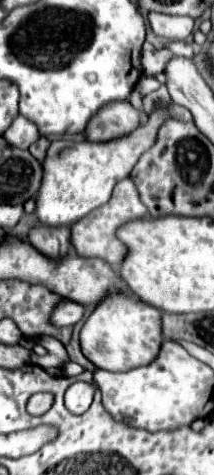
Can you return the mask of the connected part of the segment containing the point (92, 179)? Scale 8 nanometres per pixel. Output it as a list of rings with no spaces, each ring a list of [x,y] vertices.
[[[155,109],[149,115],[147,123],[139,125],[135,133],[107,143],[67,139],[53,141],[43,161],[43,183],[35,197],[35,215],[39,223],[45,227],[71,227],[75,221],[105,205],[111,199],[111,191],[117,181],[129,177],[139,157],[155,143],[157,129],[165,119],[165,109]]]

